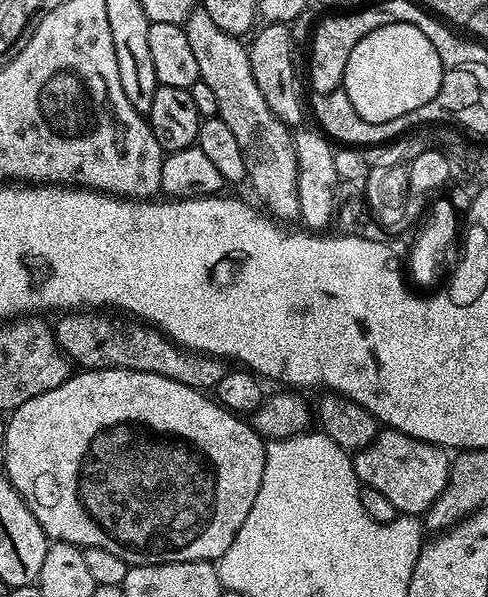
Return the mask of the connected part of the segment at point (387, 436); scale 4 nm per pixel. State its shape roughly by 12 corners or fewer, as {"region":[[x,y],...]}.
{"region":[[388,428],[353,457],[399,515],[426,513],[448,450]]}

